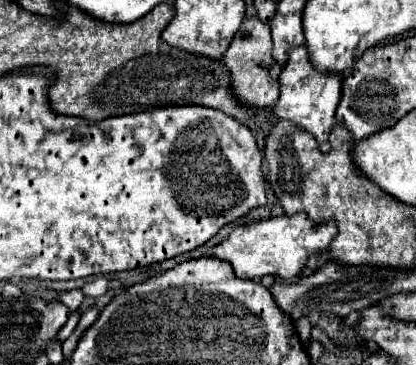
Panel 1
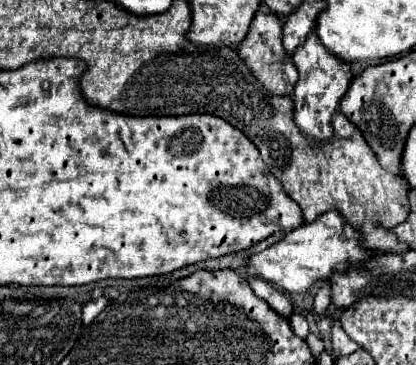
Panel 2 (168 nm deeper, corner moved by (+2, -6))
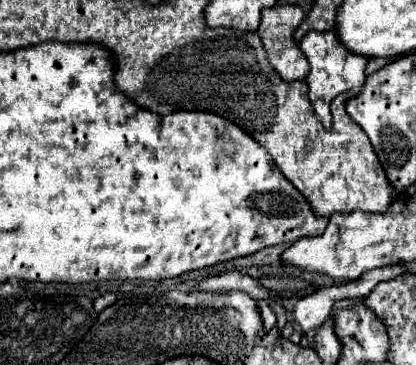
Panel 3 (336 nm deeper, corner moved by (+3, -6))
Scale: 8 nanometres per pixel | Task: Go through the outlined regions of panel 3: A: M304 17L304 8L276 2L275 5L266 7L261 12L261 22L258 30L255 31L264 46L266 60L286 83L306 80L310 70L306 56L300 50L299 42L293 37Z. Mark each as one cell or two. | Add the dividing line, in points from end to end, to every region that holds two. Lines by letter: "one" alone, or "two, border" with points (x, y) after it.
A: one

